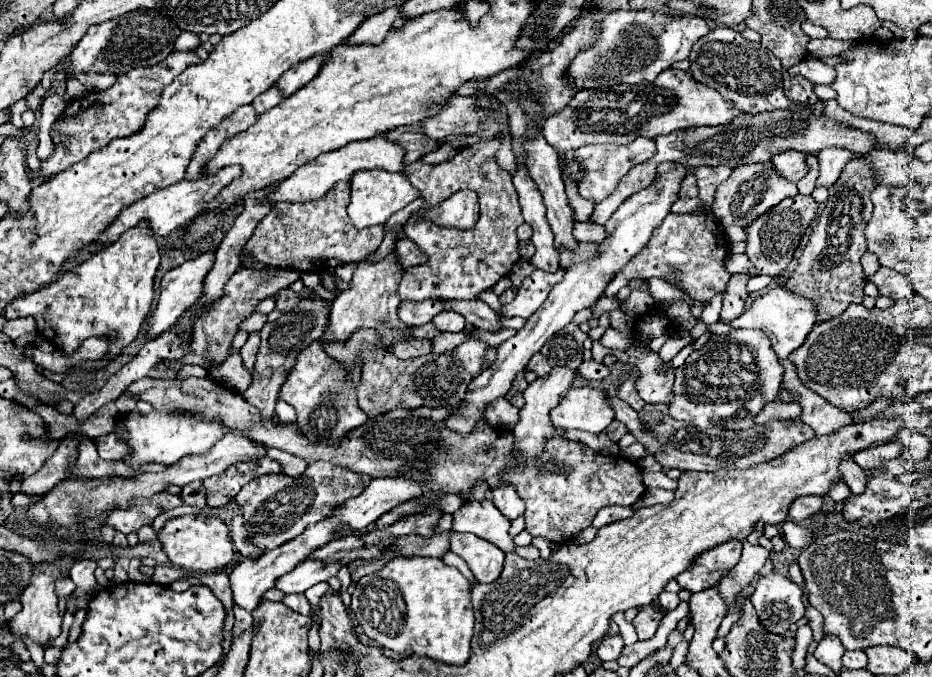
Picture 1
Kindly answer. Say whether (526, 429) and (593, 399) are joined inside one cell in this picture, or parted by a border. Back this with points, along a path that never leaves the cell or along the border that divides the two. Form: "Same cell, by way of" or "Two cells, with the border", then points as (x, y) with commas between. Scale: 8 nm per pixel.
Two cells, with the border (554, 428), (550, 419), (551, 410), (559, 405), (565, 394), (576, 383)

